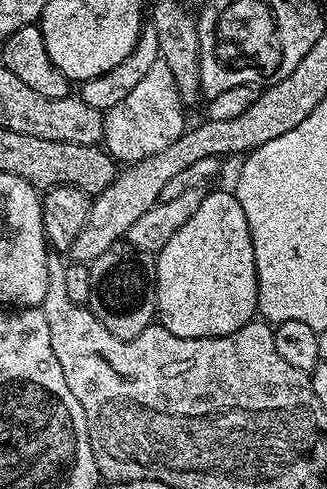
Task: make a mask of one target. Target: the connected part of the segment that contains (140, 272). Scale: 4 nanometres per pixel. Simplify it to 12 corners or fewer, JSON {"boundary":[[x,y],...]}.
{"boundary":[[118,245],[88,264],[87,307],[134,339],[154,326],[150,252]]}

